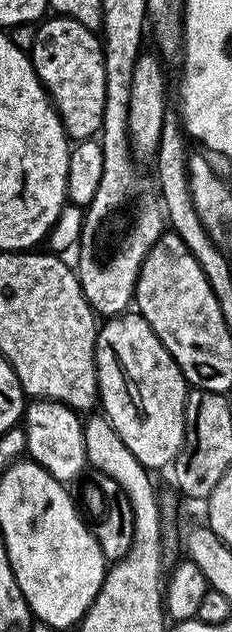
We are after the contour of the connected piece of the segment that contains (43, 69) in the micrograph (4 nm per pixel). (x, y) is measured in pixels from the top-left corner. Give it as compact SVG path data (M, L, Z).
M53 17L39 22L36 41L28 52L34 72L50 102L58 110L67 136L71 140L93 139L101 132L104 117L104 57L102 40L80 21L69 17Z

